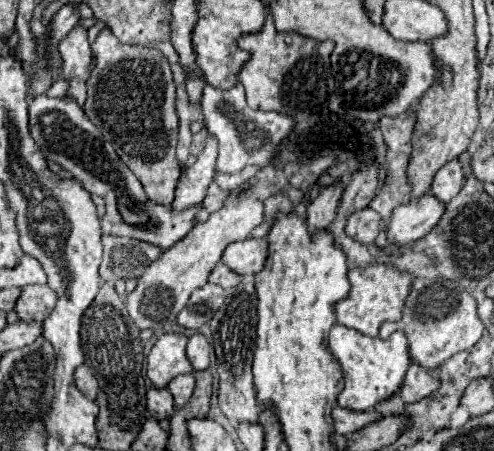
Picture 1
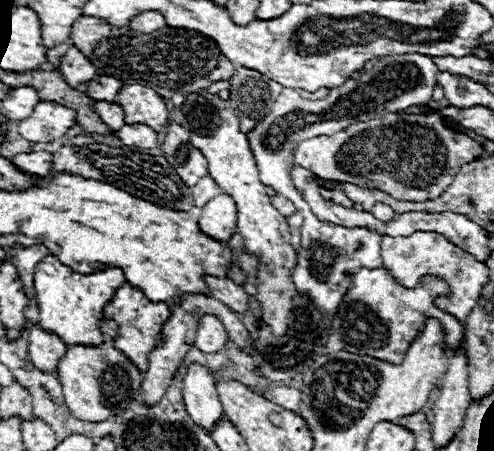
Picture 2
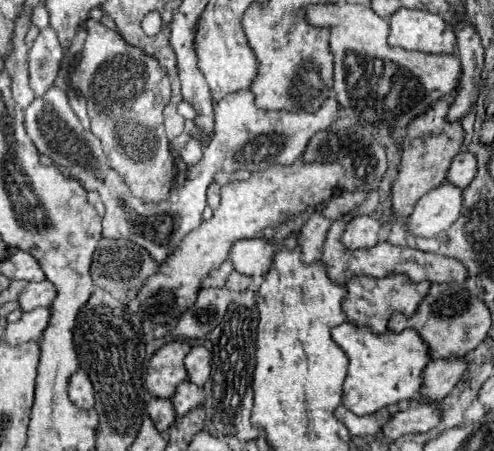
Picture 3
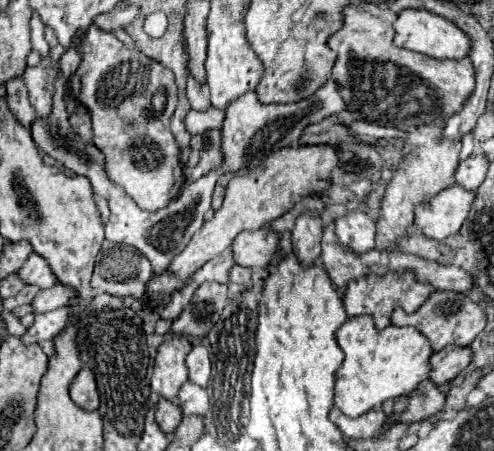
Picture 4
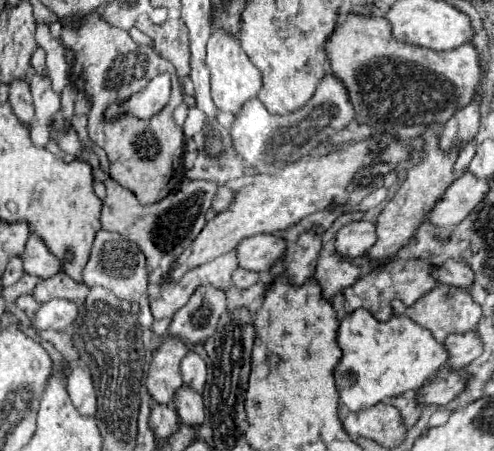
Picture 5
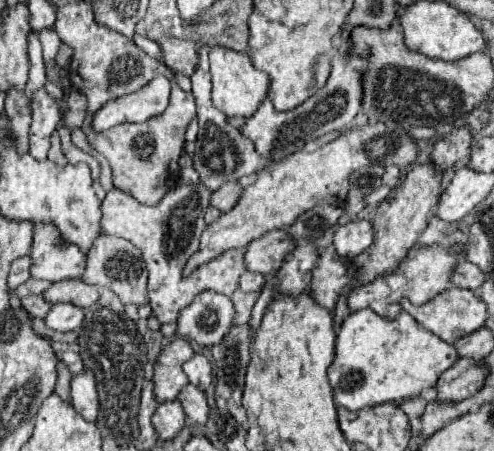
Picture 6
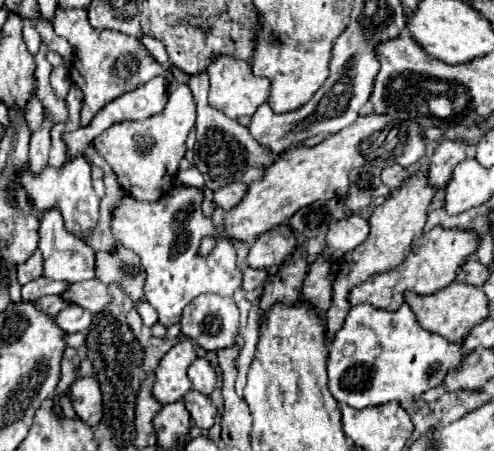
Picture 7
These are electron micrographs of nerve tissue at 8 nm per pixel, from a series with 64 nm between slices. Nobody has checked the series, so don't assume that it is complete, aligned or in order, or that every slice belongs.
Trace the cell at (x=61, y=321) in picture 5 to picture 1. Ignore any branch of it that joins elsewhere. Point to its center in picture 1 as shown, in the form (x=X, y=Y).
(x=15, y=336)

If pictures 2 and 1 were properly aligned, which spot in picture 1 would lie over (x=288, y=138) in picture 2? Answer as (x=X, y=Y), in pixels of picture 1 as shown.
(x=151, y=214)

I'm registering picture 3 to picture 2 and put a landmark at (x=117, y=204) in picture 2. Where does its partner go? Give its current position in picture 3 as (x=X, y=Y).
(x=271, y=354)

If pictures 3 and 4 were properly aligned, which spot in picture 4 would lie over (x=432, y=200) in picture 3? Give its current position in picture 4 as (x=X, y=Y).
(x=431, y=206)

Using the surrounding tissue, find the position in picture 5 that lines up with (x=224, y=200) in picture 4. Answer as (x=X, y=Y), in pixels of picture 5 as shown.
(x=226, y=204)

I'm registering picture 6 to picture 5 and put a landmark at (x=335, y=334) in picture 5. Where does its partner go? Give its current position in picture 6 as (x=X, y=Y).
(x=334, y=336)

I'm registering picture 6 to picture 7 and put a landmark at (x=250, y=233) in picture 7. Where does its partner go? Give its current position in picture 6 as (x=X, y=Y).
(x=253, y=236)

